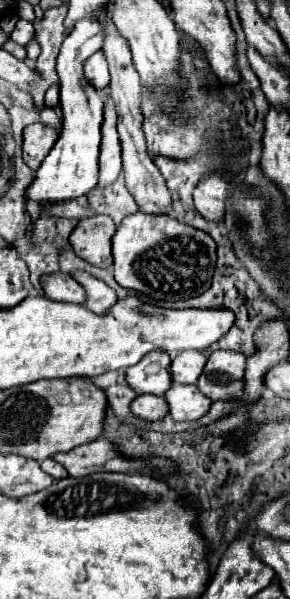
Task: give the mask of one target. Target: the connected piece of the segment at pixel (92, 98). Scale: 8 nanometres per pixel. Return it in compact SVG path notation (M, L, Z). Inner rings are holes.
M98 16L80 18L72 32L62 42L56 70L60 78L60 108L62 108L62 128L56 144L44 158L42 166L36 172L32 186L26 190L26 198L34 204L42 204L46 200L68 200L82 198L98 184L98 156L100 156L100 124L102 124L102 98L98 90L82 78L82 62L90 58L90 54L102 50L102 38L106 36L106 28L98 22Z

